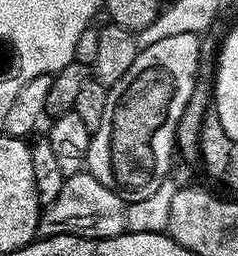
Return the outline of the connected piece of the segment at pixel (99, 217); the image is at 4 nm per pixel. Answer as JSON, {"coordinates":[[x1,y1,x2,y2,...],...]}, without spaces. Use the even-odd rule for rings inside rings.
{"coordinates":[[84,173,69,178,62,178,59,194,51,205,41,208,35,236,39,239,47,237,87,237,88,239,114,239,126,230,126,204,121,203,103,185,95,185]]}

